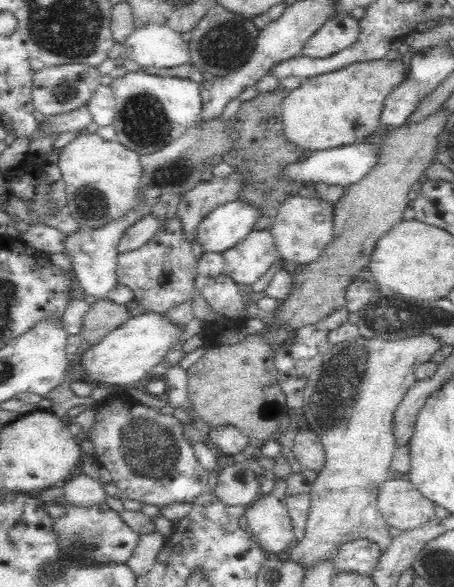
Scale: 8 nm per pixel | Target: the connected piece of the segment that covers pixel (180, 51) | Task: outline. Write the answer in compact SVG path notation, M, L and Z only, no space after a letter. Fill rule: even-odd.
M150 23L135 28L123 49L127 58L144 68L172 68L189 62L189 42L164 25Z

